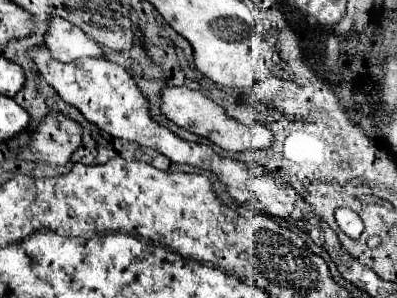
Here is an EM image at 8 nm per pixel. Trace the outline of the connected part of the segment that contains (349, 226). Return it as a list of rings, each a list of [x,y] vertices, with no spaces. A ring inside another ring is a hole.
[[[339,207],[337,211],[335,211],[335,219],[337,219],[337,225],[341,227],[341,231],[343,233],[347,233],[349,237],[359,237],[361,235],[361,231],[363,231],[363,221],[361,221],[361,217],[355,213],[355,211],[351,211],[351,209],[347,209],[347,207]]]

